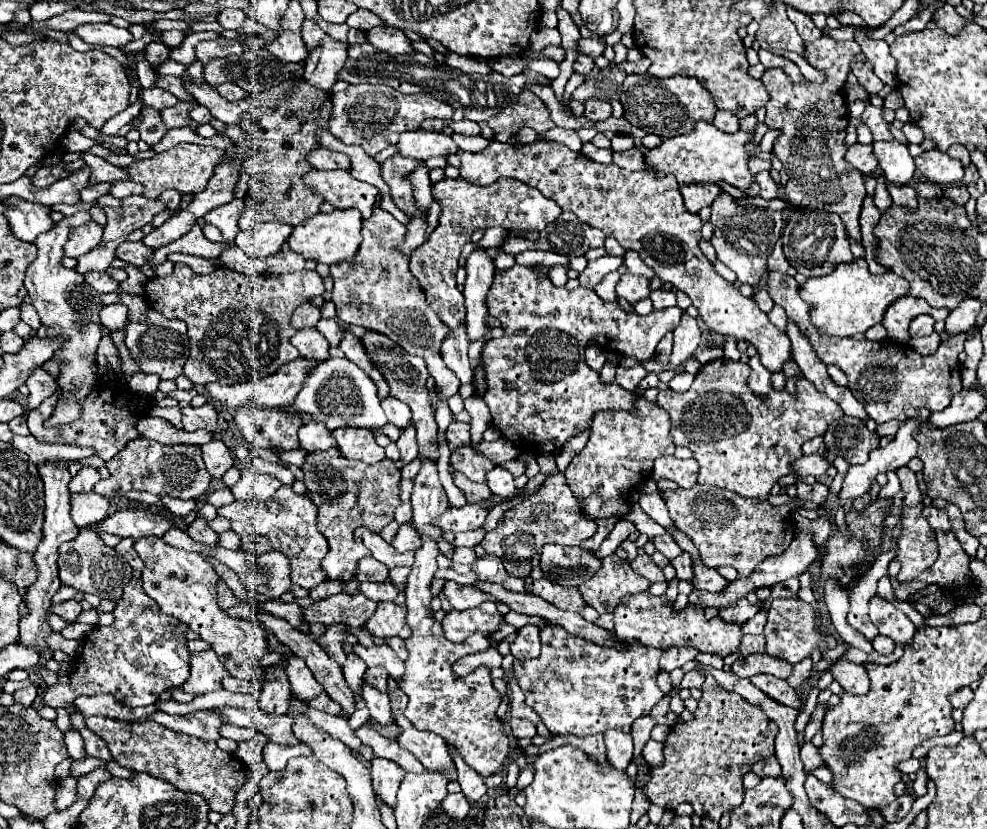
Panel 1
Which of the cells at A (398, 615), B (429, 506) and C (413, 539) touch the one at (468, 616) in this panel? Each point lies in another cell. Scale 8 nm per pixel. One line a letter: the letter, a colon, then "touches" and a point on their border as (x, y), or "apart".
A: apart
B: touches (464, 639)
C: apart

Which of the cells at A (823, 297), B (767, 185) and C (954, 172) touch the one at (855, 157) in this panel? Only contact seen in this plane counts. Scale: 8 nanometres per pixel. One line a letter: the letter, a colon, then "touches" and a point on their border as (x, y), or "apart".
A: apart
B: apart
C: apart

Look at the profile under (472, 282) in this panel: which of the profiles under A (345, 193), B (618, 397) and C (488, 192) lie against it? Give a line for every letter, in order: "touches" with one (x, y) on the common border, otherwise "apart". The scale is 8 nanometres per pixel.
A: apart
B: touches (487, 294)
C: touches (464, 305)

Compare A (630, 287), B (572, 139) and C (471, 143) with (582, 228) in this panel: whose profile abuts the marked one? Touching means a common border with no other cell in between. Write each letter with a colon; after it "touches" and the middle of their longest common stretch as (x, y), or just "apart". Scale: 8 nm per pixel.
A: apart
B: apart
C: apart

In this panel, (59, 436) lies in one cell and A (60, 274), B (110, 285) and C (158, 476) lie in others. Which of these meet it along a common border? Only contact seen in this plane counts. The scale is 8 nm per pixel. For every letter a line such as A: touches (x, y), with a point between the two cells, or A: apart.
A: touches (80, 408)
B: apart
C: touches (123, 448)

